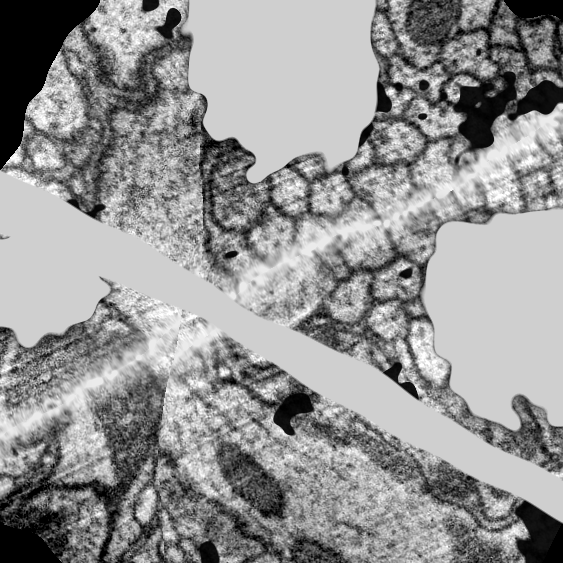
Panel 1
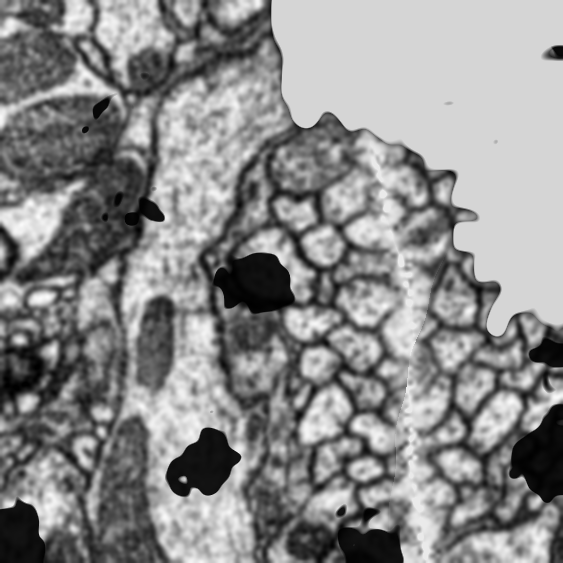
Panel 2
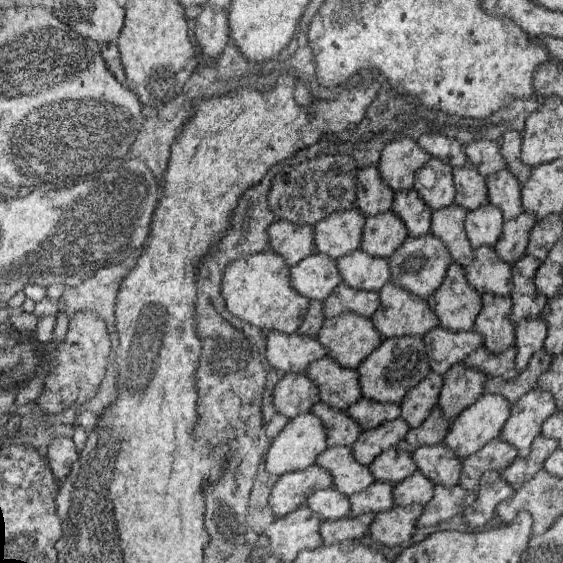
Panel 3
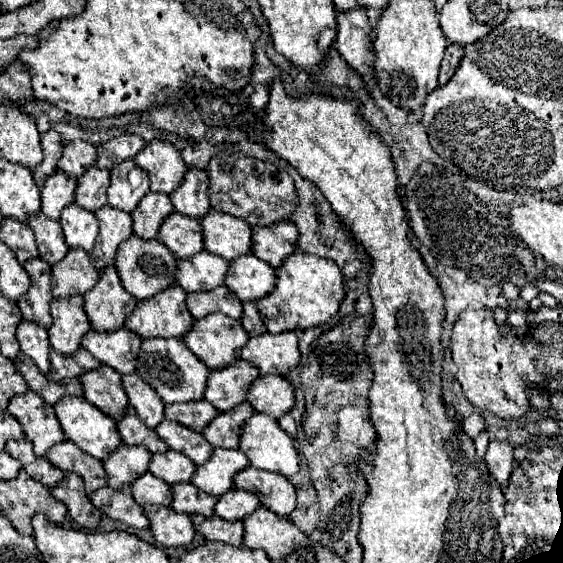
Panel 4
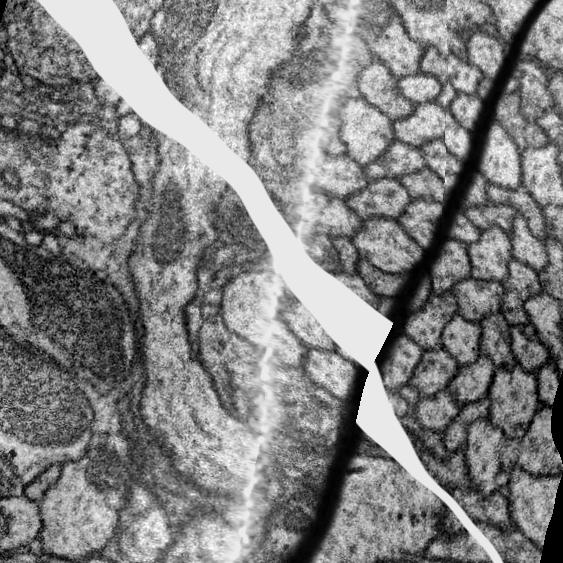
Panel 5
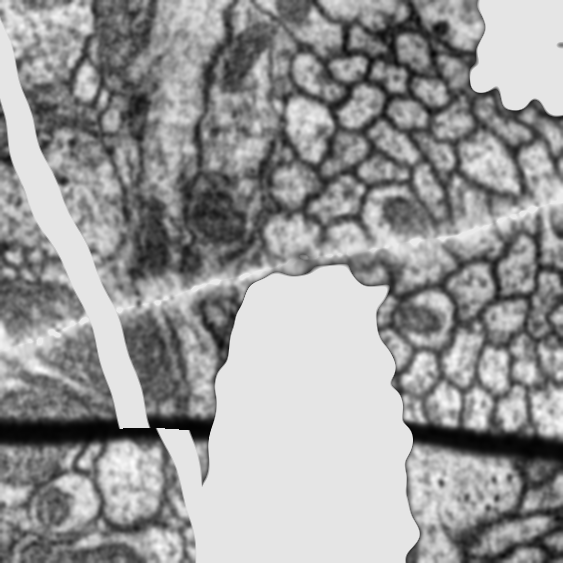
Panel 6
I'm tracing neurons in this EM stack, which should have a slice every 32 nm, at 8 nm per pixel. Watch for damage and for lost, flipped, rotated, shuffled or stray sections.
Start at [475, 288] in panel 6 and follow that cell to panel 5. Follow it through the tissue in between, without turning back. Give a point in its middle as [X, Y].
[447, 262]

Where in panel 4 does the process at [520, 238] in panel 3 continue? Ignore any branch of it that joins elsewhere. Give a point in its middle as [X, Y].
[52, 247]

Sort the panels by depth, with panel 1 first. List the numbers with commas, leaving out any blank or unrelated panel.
1, 2, 3, 4, 5, 6

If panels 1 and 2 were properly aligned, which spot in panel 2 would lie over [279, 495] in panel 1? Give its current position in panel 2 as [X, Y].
[161, 377]

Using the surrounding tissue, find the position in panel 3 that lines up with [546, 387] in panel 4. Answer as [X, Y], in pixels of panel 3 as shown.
[16, 387]

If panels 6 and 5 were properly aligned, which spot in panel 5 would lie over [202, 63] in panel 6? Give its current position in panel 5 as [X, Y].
[253, 69]

